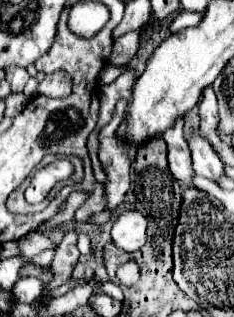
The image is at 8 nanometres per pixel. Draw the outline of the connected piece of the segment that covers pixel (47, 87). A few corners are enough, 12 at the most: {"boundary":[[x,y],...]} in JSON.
{"boundary":[[49,74],[37,92],[53,98],[71,94],[71,78]]}

